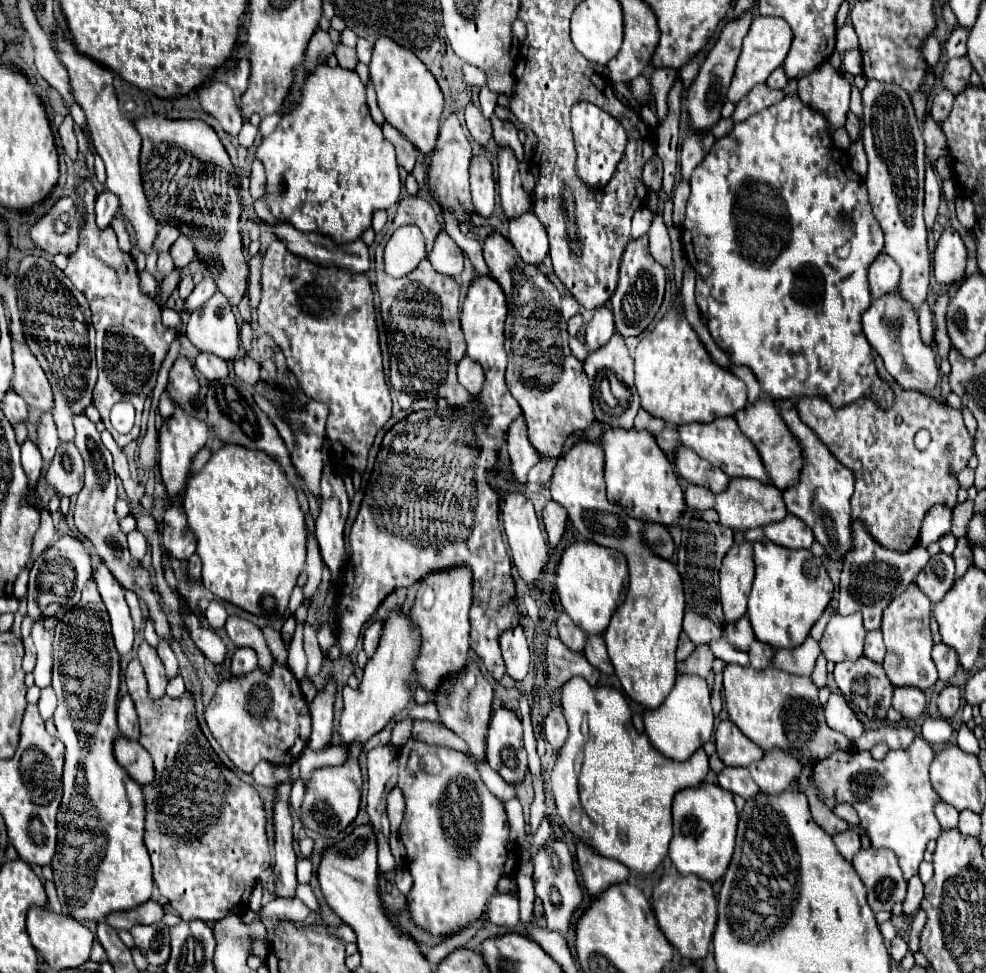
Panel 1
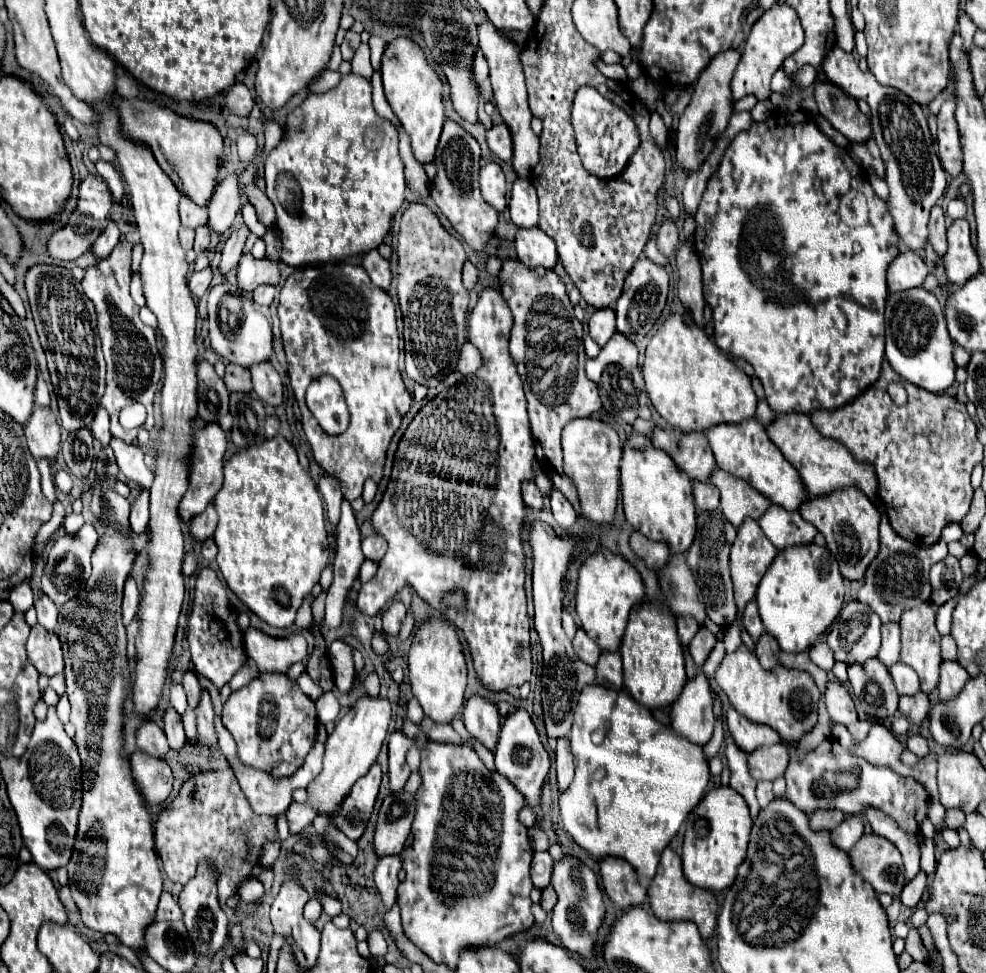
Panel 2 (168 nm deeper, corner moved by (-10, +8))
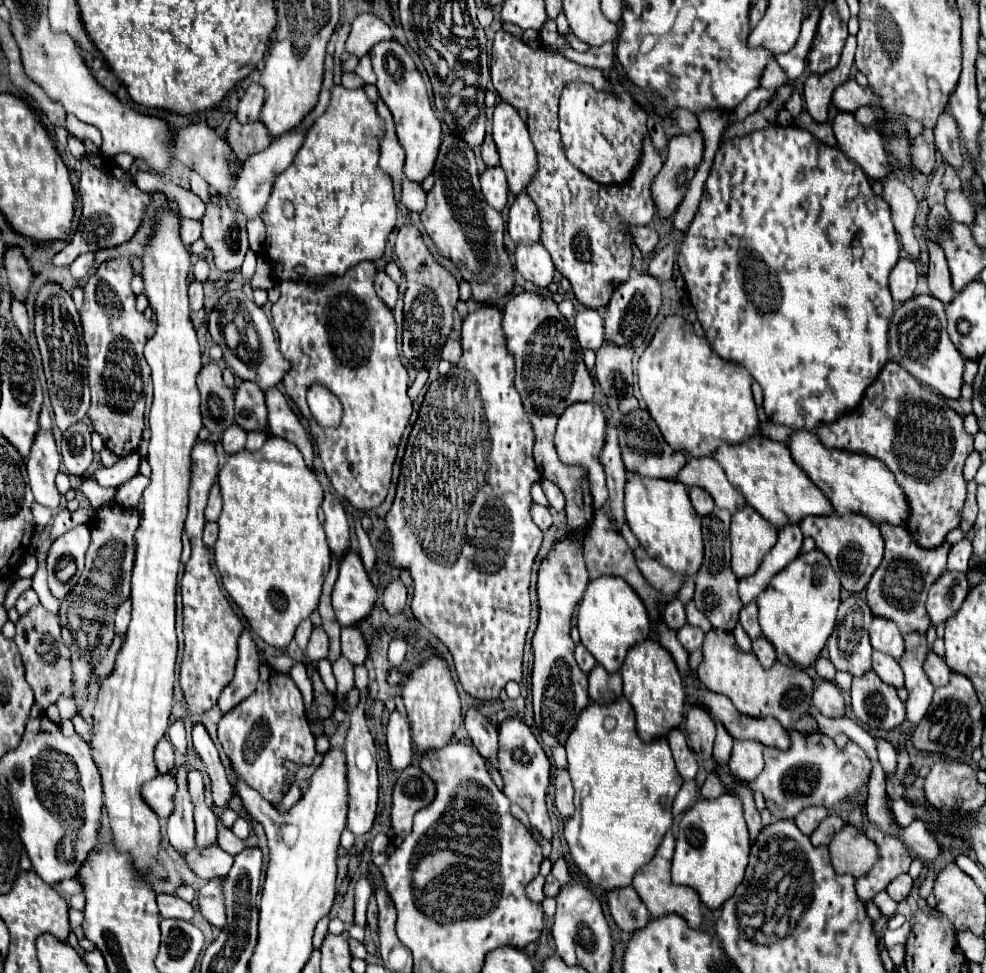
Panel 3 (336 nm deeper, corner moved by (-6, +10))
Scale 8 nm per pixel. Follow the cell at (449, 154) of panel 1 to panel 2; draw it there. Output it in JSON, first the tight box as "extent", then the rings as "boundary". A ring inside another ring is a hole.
{"extent":[431,119,497,241],"boundary":[[[447,119],[433,159],[437,175],[431,181],[431,197],[437,203],[439,211],[451,221],[453,229],[469,241],[473,237],[489,237],[497,225],[497,211],[481,197],[479,191],[479,159],[481,149],[477,139],[461,125]]]}

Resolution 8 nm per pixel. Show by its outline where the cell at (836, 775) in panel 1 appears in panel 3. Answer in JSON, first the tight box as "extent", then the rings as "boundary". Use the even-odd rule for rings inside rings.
{"extent":[749,731,871,819],"boundary":[[[791,731],[791,747],[787,751],[765,747],[763,759],[765,767],[749,787],[751,791],[763,793],[767,809],[775,819],[793,819],[801,809],[811,805],[833,807],[857,799],[861,791],[865,791],[871,773],[871,761],[857,743],[849,741],[839,749],[831,737],[819,731],[811,735]]]}

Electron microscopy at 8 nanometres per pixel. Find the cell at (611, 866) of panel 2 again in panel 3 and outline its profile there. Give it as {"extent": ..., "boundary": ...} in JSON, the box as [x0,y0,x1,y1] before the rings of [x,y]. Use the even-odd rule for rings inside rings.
{"extent":[607,889,651,935],"boundary":[[[617,889],[615,893],[607,893],[607,903],[613,921],[627,935],[633,935],[651,921],[651,915],[643,901],[639,899],[637,891]]]}

